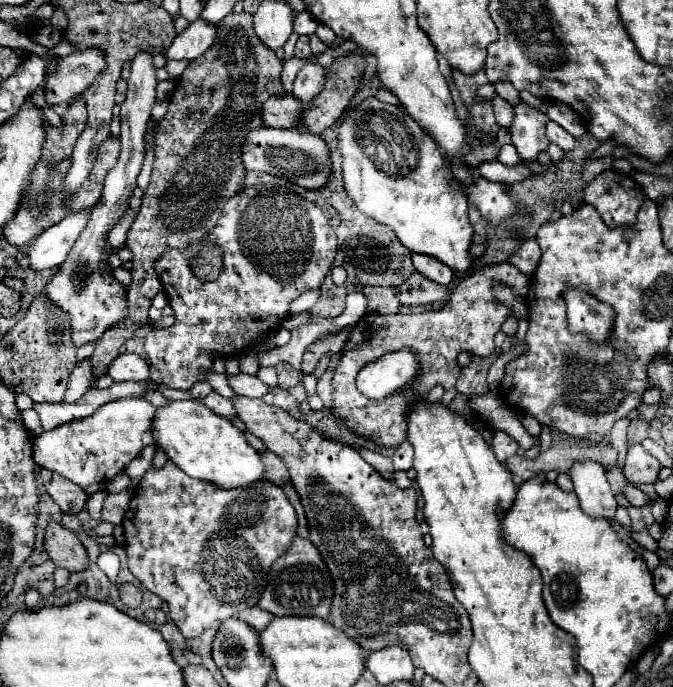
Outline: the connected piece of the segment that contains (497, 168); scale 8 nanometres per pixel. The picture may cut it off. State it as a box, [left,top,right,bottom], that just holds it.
[478,159,530,183]

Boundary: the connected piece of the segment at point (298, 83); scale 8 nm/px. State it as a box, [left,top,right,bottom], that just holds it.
[292,63,324,103]

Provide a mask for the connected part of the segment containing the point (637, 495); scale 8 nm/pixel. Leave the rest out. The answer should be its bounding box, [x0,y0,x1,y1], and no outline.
[622,485,648,507]

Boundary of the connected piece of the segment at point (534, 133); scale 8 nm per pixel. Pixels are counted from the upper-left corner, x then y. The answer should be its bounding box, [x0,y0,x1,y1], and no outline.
[512,101,550,161]

